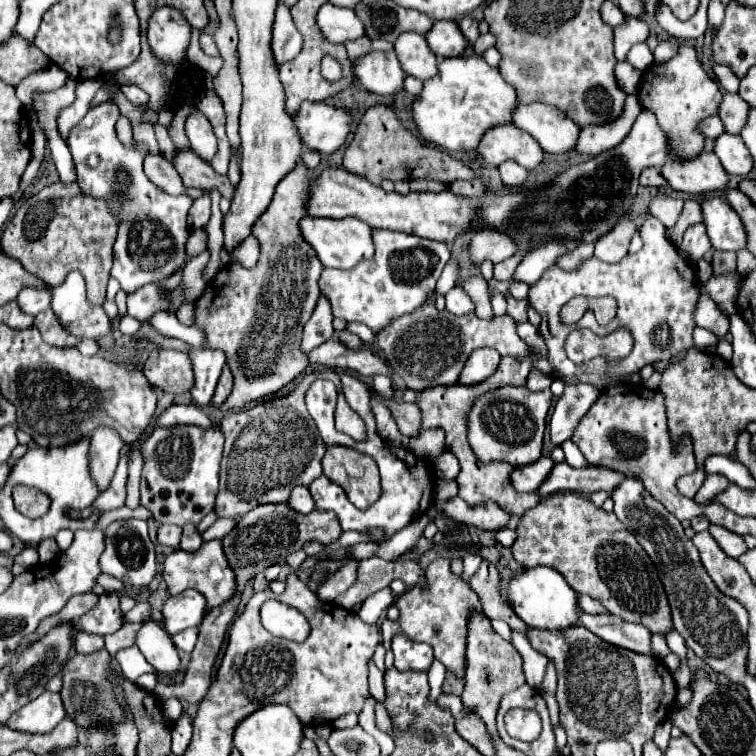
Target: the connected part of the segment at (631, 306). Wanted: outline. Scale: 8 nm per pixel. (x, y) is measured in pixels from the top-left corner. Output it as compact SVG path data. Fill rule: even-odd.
M648 217L644 221L644 225L640 227L640 237L642 237L642 249L634 255L626 255L620 263L610 265L610 263L602 263L596 257L590 257L582 261L578 269L572 269L572 271L564 271L554 263L544 271L544 275L534 285L530 285L528 305L536 309L544 319L538 331L542 333L548 345L548 363L552 363L554 379L562 379L566 385L589 383L598 391L604 391L610 382L620 382L632 373L638 373L640 367L648 363L654 365L658 361L670 361L678 353L688 351L692 347L692 329L694 329L692 311L702 291L708 291L716 301L716 305L728 311L728 315L736 313L736 297L742 285L740 275L710 277L708 283L698 283L692 265L684 257L680 257L678 249L666 237L666 227L654 217ZM576 295L614 297L618 301L618 313L614 321L608 323L606 327L600 327L594 319L594 313L586 311L576 325L570 325L570 327L560 325L560 309ZM620 327L630 329L634 337L634 349L624 361L616 361L616 363L588 361L586 365L576 365L566 357L564 341L572 329L590 329L596 335L610 335Z

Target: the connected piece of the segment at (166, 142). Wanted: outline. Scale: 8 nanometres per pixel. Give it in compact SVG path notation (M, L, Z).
M154 123L154 131L158 141L160 155L162 155L164 159L172 161L176 147L174 147L174 141L170 139L170 135L168 135L168 129L162 127L160 123Z

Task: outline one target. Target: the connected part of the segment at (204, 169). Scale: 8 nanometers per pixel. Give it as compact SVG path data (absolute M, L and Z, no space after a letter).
M188 147L184 151L176 149L176 159L172 163L180 173L184 187L200 187L204 191L210 191L210 187L218 187L222 197L232 199L232 193L236 191L236 187L230 183L230 179L214 173L210 163L204 163L204 159L192 153L192 149Z

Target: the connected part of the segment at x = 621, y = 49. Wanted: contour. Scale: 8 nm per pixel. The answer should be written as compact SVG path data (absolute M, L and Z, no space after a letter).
M626 17L624 23L614 27L614 47L616 47L616 59L624 61L626 53L630 51L632 45L646 41L650 35L650 25L634 19L634 17Z

